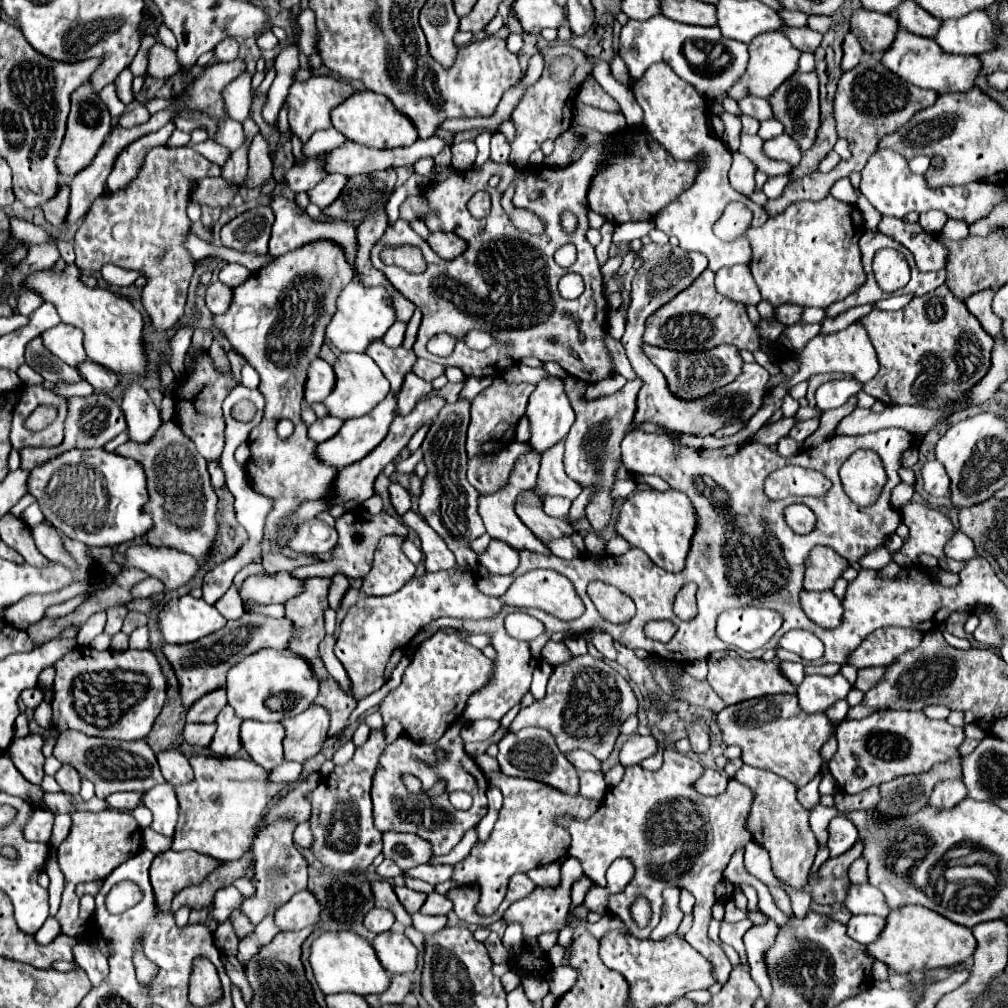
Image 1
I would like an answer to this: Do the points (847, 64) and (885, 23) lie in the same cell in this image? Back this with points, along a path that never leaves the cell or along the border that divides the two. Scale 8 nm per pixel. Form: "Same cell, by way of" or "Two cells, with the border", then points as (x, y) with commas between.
Two cells, with the border (850, 31), (854, 33), (854, 36), (856, 36), (856, 38), (858, 39), (858, 42), (860, 42), (866, 54)

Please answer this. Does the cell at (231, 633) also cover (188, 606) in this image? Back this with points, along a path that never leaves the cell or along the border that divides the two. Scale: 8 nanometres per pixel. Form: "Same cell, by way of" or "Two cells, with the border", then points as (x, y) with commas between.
Two cells, with the border (165, 641), (172, 644), (195, 643), (196, 640), (202, 639), (204, 636), (223, 628), (227, 621)

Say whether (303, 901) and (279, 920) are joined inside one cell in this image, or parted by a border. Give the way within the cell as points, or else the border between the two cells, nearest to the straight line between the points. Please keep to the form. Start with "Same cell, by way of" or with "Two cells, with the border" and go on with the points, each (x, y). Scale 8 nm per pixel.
Same cell, by way of (291, 911)

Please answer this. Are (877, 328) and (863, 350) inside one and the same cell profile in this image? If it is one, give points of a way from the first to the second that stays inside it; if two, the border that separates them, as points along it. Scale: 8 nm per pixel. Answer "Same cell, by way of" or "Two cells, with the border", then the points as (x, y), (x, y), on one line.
Two cells, with the border (861, 320), (870, 342), (875, 348), (877, 361), (879, 362), (878, 373), (863, 385)

